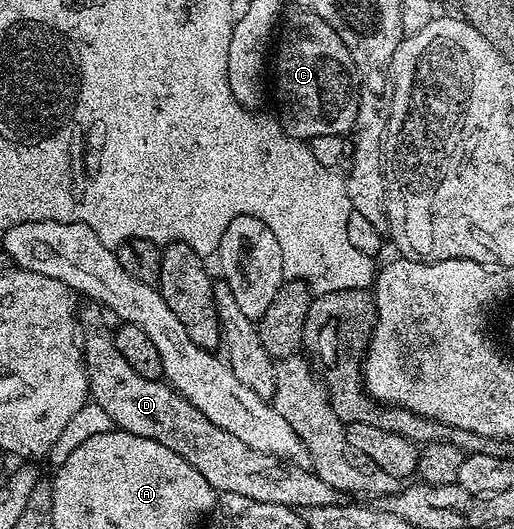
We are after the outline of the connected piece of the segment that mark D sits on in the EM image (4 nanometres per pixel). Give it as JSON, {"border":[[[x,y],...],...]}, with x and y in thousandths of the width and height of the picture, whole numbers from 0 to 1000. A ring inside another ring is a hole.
{"border":[[[179,571],[167,577],[167,582],[163,577],[156,584],[154,612],[165,618],[161,671],[173,745],[183,762],[208,775],[233,815],[294,828],[325,843],[325,851],[340,851],[340,858],[372,873],[372,881],[379,881],[379,888],[411,911],[416,930],[424,934],[473,934],[473,941],[496,941],[496,949],[527,949],[572,964],[658,951],[658,928],[636,919],[636,911],[628,911],[615,892],[504,851],[488,851],[488,843],[465,836],[457,820],[442,820],[409,798],[319,716],[296,718],[263,707],[263,699],[247,692],[239,669],[224,662],[214,622],[204,622],[208,597],[196,577]]]}

